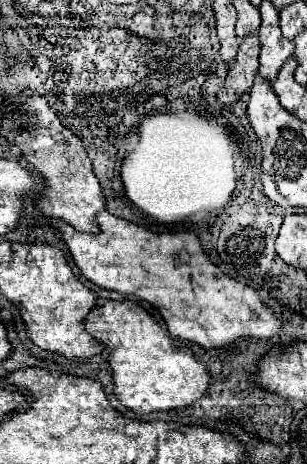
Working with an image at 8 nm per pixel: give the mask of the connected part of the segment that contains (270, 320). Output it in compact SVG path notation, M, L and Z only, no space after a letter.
M109 211L97 213L97 235L75 231L63 219L47 221L61 233L61 239L67 243L85 279L103 289L133 295L153 305L165 319L173 337L213 349L229 347L237 337L269 339L281 331L281 321L273 311L261 305L257 291L241 281L225 277L207 259L195 233L177 231L157 235Z

